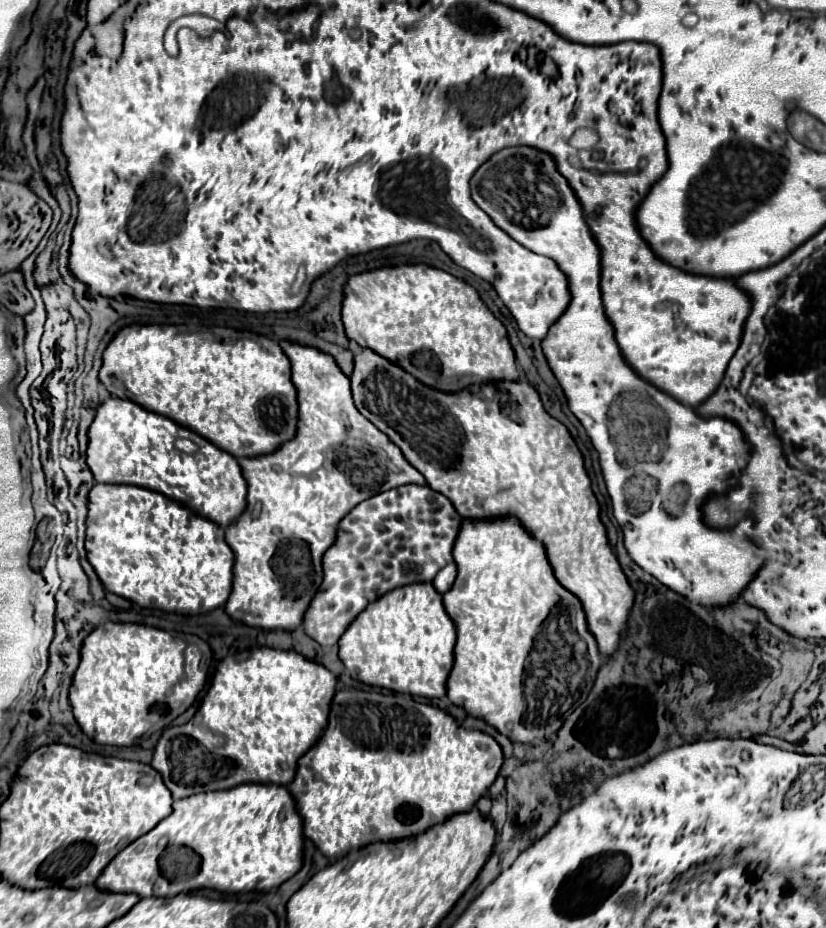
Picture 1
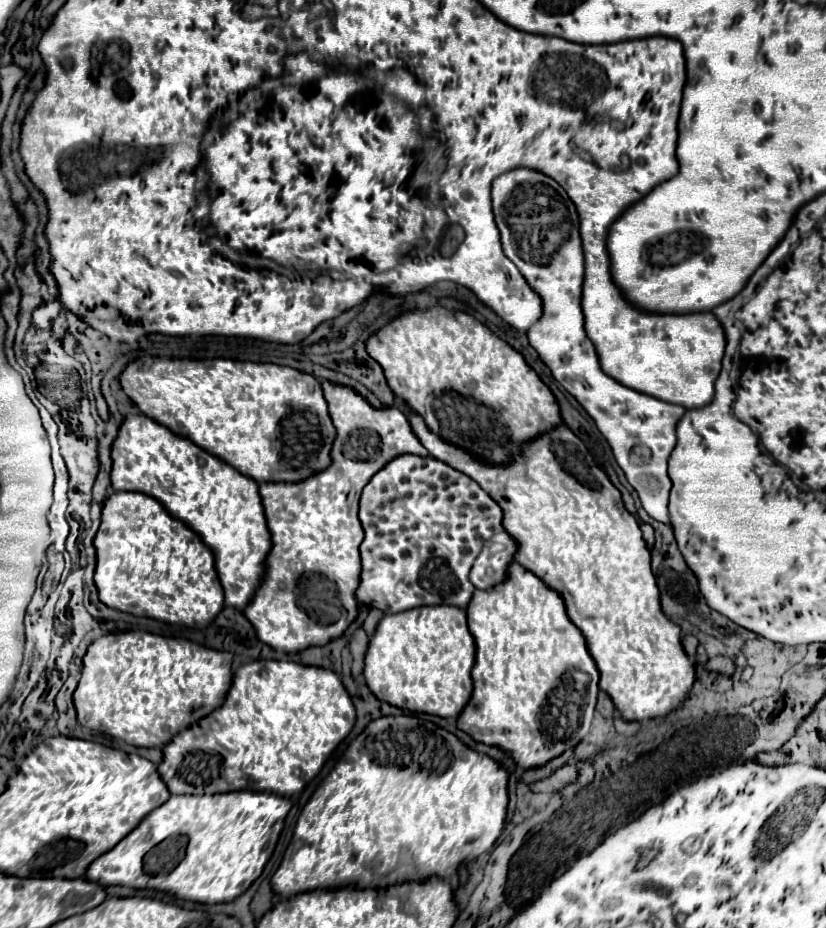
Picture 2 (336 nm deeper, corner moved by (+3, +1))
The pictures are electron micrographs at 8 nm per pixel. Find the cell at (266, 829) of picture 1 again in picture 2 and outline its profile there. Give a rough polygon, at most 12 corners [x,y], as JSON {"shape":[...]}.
{"shape":[[170,796],[86,878],[232,902],[290,800]]}

